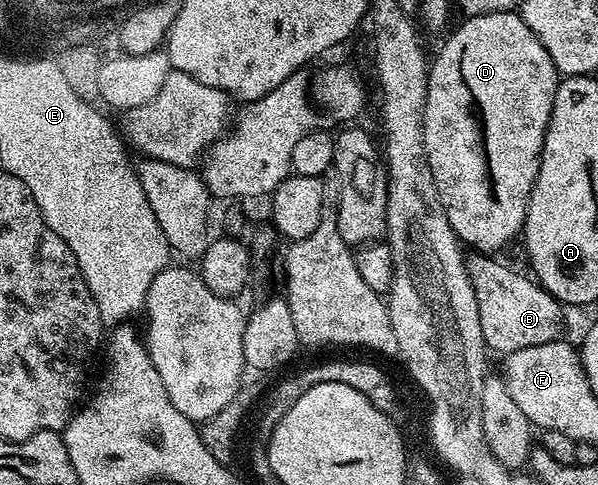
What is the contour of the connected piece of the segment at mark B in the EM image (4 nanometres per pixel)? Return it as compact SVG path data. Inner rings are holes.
M470 252L465 258L465 269L475 291L479 310L479 325L486 348L506 355L517 350L554 342L561 327L562 306L536 280L499 263L486 252Z

